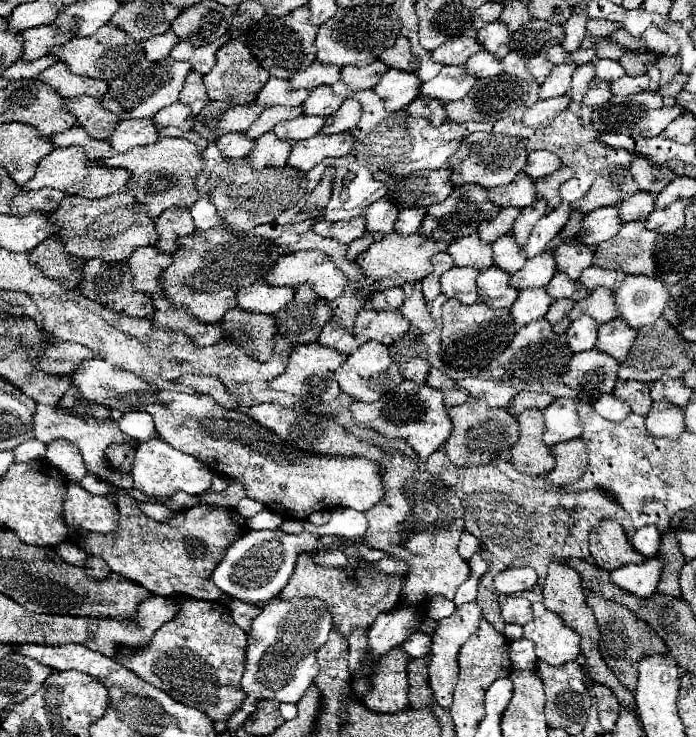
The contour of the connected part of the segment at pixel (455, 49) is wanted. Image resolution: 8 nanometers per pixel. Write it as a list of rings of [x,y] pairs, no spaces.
[[[460,35],[452,41],[446,41],[436,51],[432,51],[432,61],[440,65],[464,65],[464,61],[478,51],[480,51],[480,45],[474,37]]]

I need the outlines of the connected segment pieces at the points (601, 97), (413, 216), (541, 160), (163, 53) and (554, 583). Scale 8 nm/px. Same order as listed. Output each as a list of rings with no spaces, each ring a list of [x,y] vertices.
[[[594,79],[594,81],[590,83],[588,93],[584,95],[582,105],[588,105],[588,107],[604,105],[610,97],[612,97],[612,93],[610,93],[610,83],[608,83],[608,81],[596,81],[596,79]]]
[[[404,209],[398,213],[398,221],[394,225],[394,231],[402,237],[408,237],[418,231],[422,219],[424,219],[426,209]]]
[[[532,151],[532,153],[528,153],[528,161],[526,161],[522,171],[532,179],[540,179],[540,177],[546,177],[546,175],[554,173],[560,165],[562,163],[554,153],[550,153],[550,151]]]
[[[166,31],[158,37],[152,37],[144,43],[144,57],[148,61],[160,61],[164,57],[168,57],[170,49],[178,43],[178,37],[172,35],[172,31]]]
[[[552,561],[550,563],[548,579],[546,579],[546,585],[544,585],[544,607],[548,607],[552,613],[560,615],[560,619],[564,621],[564,625],[568,629],[574,629],[580,635],[580,653],[584,657],[584,671],[586,671],[588,679],[594,681],[594,683],[598,683],[598,685],[608,687],[614,693],[614,697],[618,699],[618,705],[622,709],[636,711],[636,699],[634,699],[634,695],[618,681],[618,677],[614,677],[614,673],[604,665],[604,659],[600,657],[600,651],[598,651],[600,631],[598,631],[596,619],[592,617],[592,609],[586,605],[586,597],[584,597],[584,589],[580,585],[578,573],[572,567],[568,567],[564,561]]]

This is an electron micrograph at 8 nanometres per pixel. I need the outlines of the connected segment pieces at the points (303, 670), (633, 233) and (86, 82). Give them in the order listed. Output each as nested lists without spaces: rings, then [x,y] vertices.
[[[320,599],[268,601],[248,633],[246,671],[240,681],[244,691],[248,691],[248,701],[276,699],[280,703],[298,703],[318,675],[316,649],[328,641],[330,625],[332,617]]]
[[[642,221],[622,223],[620,231],[594,249],[594,265],[600,269],[622,271],[626,275],[656,275],[654,247],[656,233]]]
[[[56,63],[48,69],[44,69],[38,79],[42,83],[50,85],[64,99],[78,97],[78,95],[90,95],[90,97],[100,99],[108,89],[108,83],[104,83],[104,81],[96,81],[90,77],[84,79],[80,75],[74,75],[64,63]]]

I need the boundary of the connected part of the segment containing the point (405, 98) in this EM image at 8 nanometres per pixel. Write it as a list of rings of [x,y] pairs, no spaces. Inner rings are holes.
[[[388,69],[378,85],[374,85],[374,93],[384,101],[386,111],[400,111],[404,109],[410,101],[418,97],[420,81],[414,73],[404,73],[398,69]]]

